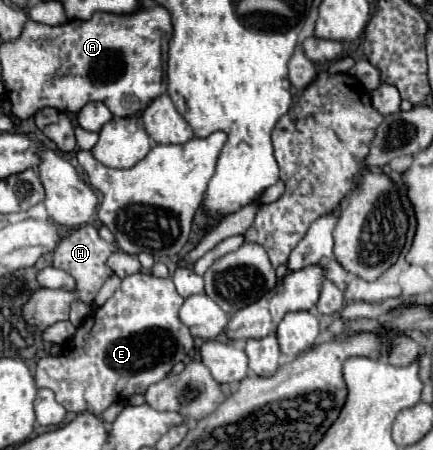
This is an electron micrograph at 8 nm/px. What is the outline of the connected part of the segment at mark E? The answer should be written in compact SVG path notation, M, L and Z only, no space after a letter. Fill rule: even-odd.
M149 272L125 276L121 288L99 310L93 310L93 314L83 320L73 340L63 346L59 356L45 356L37 362L37 386L53 390L57 402L61 402L65 410L75 414L91 412L95 416L101 416L113 402L125 402L133 394L145 394L151 384L163 380L177 362L185 360L187 352L193 348L193 336L177 316L181 304L183 298L177 294L171 278L155 278Z

